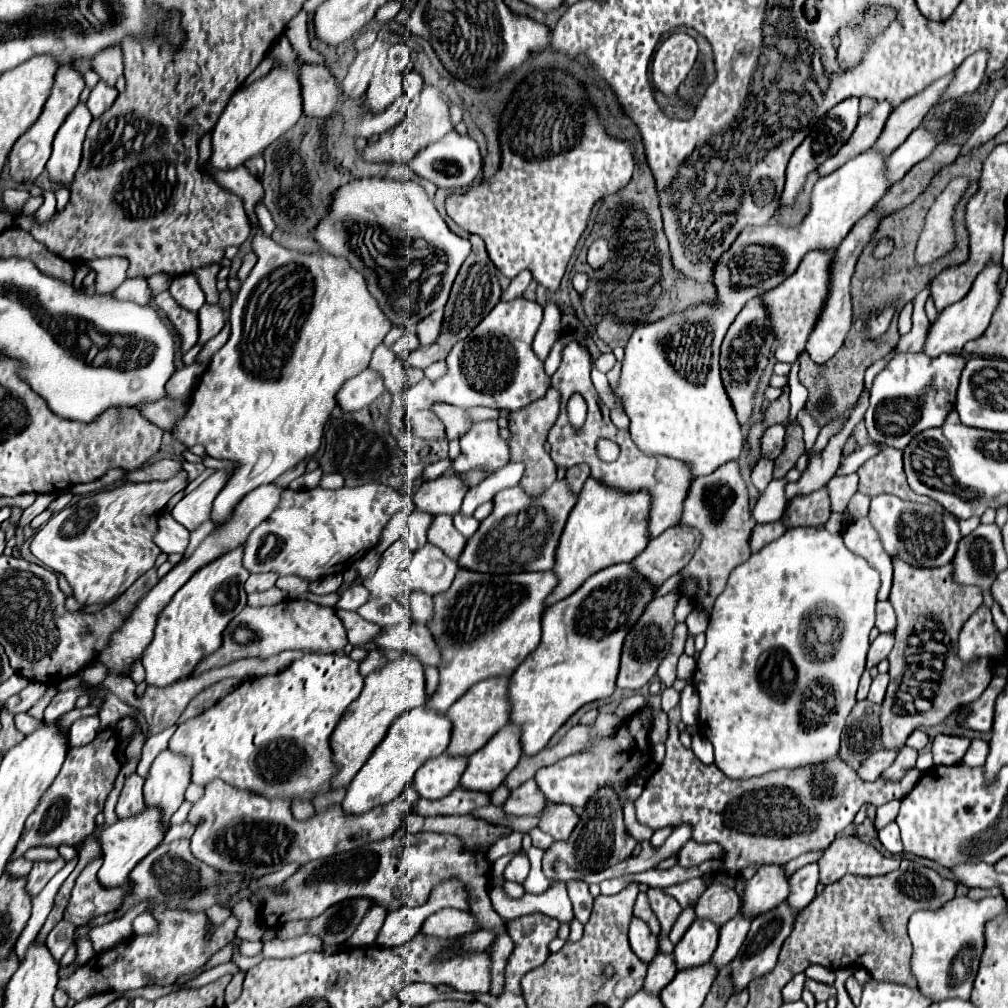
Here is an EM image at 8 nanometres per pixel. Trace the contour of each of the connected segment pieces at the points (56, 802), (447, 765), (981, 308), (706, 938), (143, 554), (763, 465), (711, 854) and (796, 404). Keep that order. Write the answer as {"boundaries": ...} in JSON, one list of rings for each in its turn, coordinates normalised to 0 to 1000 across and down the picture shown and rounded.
{"boundaries":[[[[111,722],[101,724],[89,738],[71,742],[63,754],[63,760],[52,780],[42,790],[38,802],[26,813],[22,831],[12,847],[12,851],[22,849],[32,839],[54,839],[60,837],[73,839],[83,833],[93,823],[93,812],[103,802],[103,796],[113,782],[113,774],[119,768],[119,756],[115,750],[117,728]]],[[[437,748],[435,752],[429,752],[415,764],[411,770],[411,782],[413,786],[423,794],[437,794],[442,788],[446,788],[462,762],[462,752],[448,752],[442,748]]],[[[980,264],[974,272],[970,272],[970,276],[966,278],[962,290],[952,300],[940,304],[938,308],[935,308],[931,312],[931,315],[923,321],[923,325],[919,329],[919,341],[915,345],[915,351],[919,351],[919,353],[952,351],[960,337],[966,337],[972,331],[976,331],[976,327],[982,321],[984,310],[990,302],[990,296],[992,296],[992,288],[988,286],[992,270],[994,270],[994,264]]],[[[690,911],[677,933],[669,938],[669,954],[673,962],[702,956],[712,937],[712,921],[704,913]]],[[[185,468],[175,470],[169,476],[153,476],[153,478],[123,478],[111,486],[85,490],[77,500],[65,502],[58,510],[54,510],[48,520],[44,520],[32,540],[32,550],[48,563],[65,571],[71,587],[79,599],[107,599],[125,587],[131,577],[137,575],[145,565],[153,562],[159,544],[153,540],[153,530],[157,526],[157,512],[165,498],[179,486],[185,484]]],[[[754,454],[752,460],[748,462],[748,466],[746,466],[746,480],[748,480],[748,484],[752,488],[758,488],[760,482],[764,480],[764,476],[766,476],[766,462],[768,462],[768,458],[760,456],[760,454]]],[[[688,833],[683,834],[673,846],[673,858],[684,861],[696,855],[713,851],[717,848],[716,840],[711,836],[693,837]]],[[[790,357],[786,361],[786,369],[784,369],[784,417],[790,419],[790,411],[798,405],[798,399],[800,399],[800,393],[802,393],[802,387],[792,379],[793,358]]]]}

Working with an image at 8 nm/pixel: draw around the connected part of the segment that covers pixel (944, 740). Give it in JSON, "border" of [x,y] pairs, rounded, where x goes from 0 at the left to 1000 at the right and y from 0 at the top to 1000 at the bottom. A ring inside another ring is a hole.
{"border":[[[931,728],[925,736],[925,748],[929,760],[944,760],[954,754],[956,746],[962,740],[962,732],[956,730],[938,730]]]}

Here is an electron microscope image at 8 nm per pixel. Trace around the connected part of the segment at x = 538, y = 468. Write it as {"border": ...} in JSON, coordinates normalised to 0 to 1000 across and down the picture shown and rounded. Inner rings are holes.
{"border":[[[546,385],[540,395],[528,399],[516,407],[506,409],[506,415],[504,415],[506,458],[518,458],[522,462],[520,470],[516,474],[516,482],[522,490],[526,490],[530,494],[534,494],[552,476],[552,462],[550,462],[546,450],[540,446],[540,437],[542,437],[544,427],[550,421],[550,415],[554,413],[554,409],[556,409],[556,391],[554,391],[554,387]]]}

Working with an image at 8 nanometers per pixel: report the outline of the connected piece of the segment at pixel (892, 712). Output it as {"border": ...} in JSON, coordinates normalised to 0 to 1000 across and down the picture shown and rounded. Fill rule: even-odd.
{"border":[[[893,554],[887,556],[887,579],[883,597],[891,611],[889,639],[881,651],[883,679],[873,706],[873,732],[877,742],[893,744],[899,732],[919,720],[929,720],[950,700],[966,696],[984,675],[980,655],[956,659],[948,649],[950,627],[958,613],[974,599],[970,581],[954,581],[944,575],[944,562],[909,563]],[[982,663],[982,665],[980,665]],[[982,669],[982,671],[980,671]],[[901,685],[915,685],[911,690]]]}

